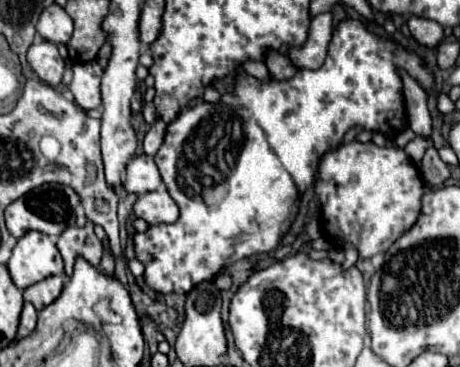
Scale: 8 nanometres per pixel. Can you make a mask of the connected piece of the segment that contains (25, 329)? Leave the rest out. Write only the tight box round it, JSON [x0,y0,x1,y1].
[17,302,37,338]

